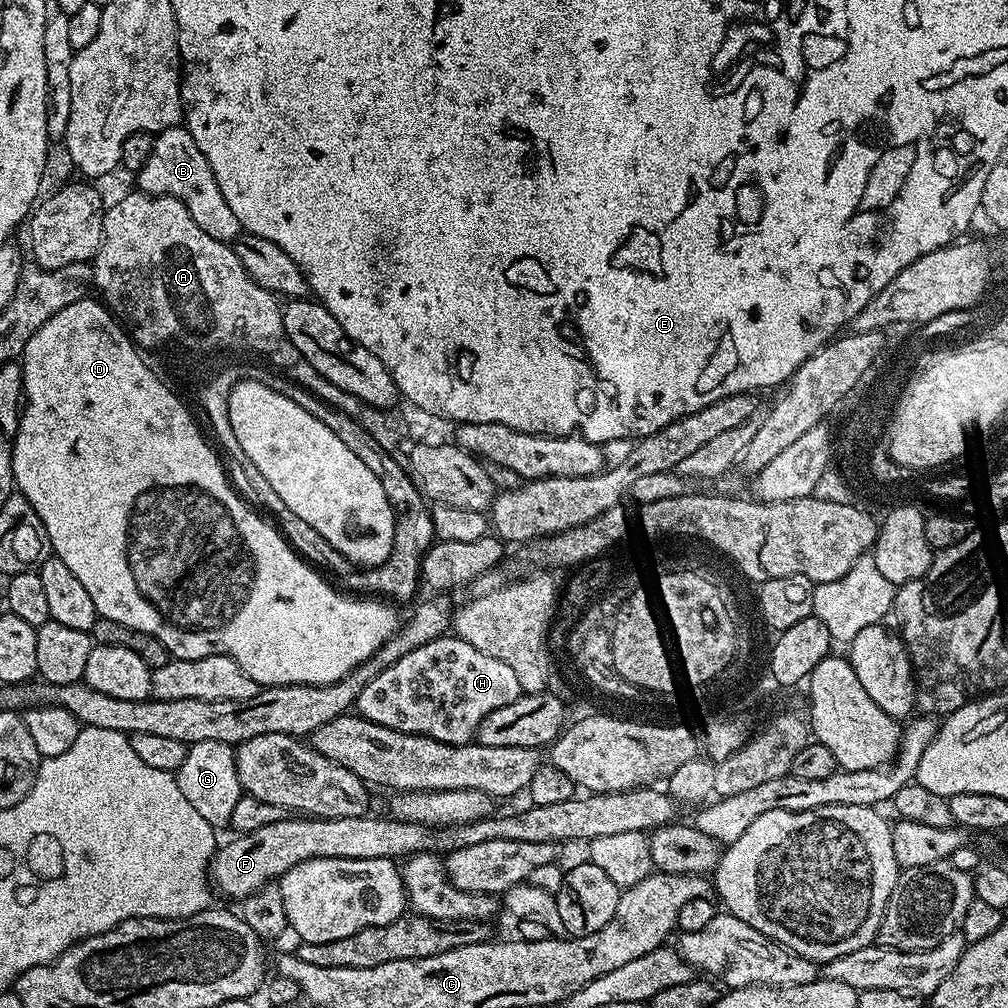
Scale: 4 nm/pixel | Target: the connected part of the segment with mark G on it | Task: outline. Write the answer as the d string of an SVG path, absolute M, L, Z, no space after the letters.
M217 740L188 745L186 758L182 758L182 766L176 769L174 775L186 802L190 802L190 806L194 806L194 810L198 810L212 828L223 830L231 825L234 805L242 795L233 745Z

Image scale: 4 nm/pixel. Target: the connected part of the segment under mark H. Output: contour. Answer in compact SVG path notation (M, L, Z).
M445 634L434 642L426 642L426 646L418 646L418 650L410 650L410 654L398 658L398 662L386 666L386 670L366 682L358 694L354 708L370 722L390 730L429 736L447 744L471 744L482 718L486 718L490 710L498 710L498 706L510 706L510 702L514 702L520 695L518 677L514 670L510 670L510 666L506 666L506 662L498 662L498 658L482 654L482 650L470 646L470 642L461 640L455 634Z

